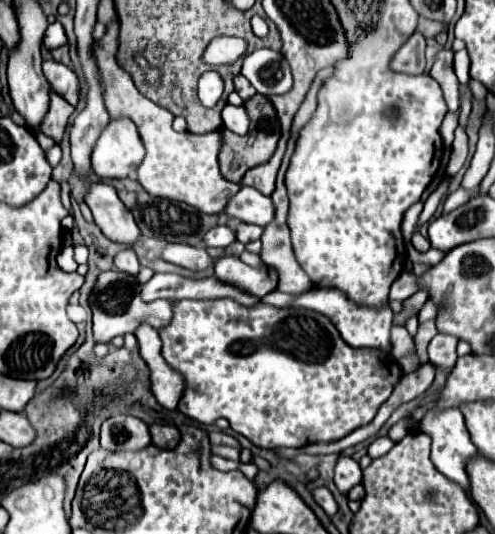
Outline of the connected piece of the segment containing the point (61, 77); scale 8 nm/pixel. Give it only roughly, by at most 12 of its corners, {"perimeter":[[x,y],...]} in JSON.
{"perimeter":[[43,61],[43,73],[67,103],[79,101],[79,79],[63,63]]}

